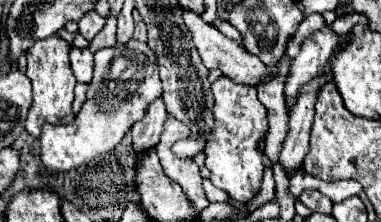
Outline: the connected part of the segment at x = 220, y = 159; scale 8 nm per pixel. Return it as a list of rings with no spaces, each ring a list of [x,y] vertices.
[[[221,76],[211,84],[215,96],[215,128],[211,142],[205,146],[205,166],[211,172],[211,182],[225,190],[231,200],[247,202],[259,192],[265,167],[271,168],[271,161],[257,152],[259,138],[267,132],[267,110],[257,100],[257,90],[247,84],[235,84],[233,80]]]

